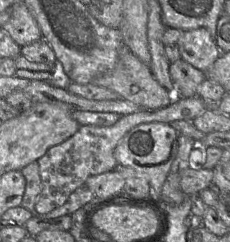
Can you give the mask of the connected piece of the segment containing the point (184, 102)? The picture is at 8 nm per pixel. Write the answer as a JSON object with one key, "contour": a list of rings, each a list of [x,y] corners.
{"contour":[[[199,96],[179,97],[163,108],[157,110],[141,110],[136,113],[122,116],[115,124],[109,127],[82,125],[78,131],[63,141],[51,147],[37,160],[42,181],[42,191],[37,198],[36,210],[45,214],[62,206],[71,193],[85,184],[90,176],[102,174],[115,169],[118,162],[114,150],[120,140],[133,127],[146,122],[172,122],[176,120],[193,121],[201,115],[209,104]]]}

